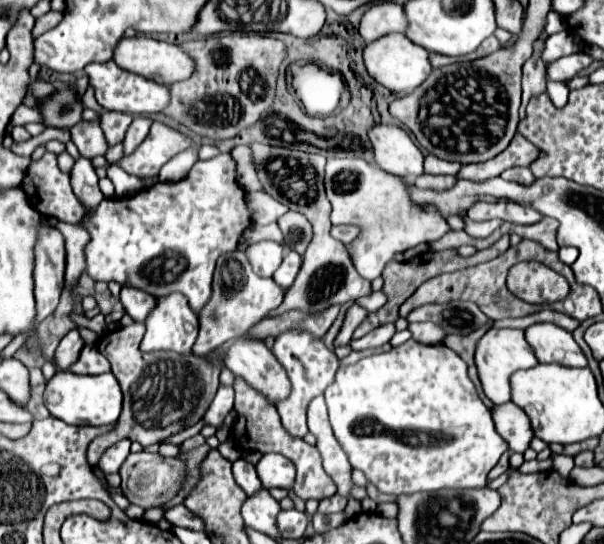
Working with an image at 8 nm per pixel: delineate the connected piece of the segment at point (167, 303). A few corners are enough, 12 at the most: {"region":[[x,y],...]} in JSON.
{"region":[[172,293],[146,319],[140,349],[192,353],[198,337],[186,297]]}

